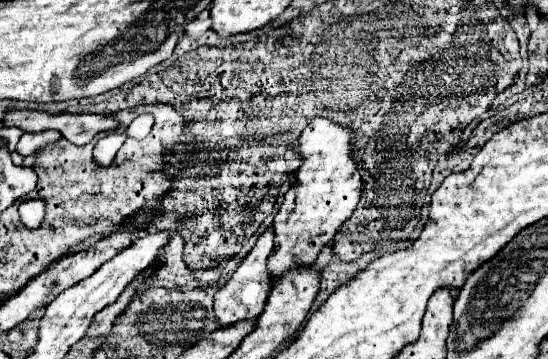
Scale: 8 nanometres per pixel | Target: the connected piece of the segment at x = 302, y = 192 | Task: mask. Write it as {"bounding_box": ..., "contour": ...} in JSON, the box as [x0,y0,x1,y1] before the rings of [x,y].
{"bounding_box":[267,116,363,280],"contour":[[[315,116],[301,132],[299,152],[301,152],[303,164],[295,172],[295,182],[287,190],[285,200],[273,220],[275,248],[273,248],[267,264],[269,264],[269,272],[275,272],[275,280],[281,276],[281,272],[291,268],[293,264],[313,264],[317,254],[321,252],[321,248],[333,240],[335,232],[357,208],[357,202],[359,202],[359,196],[363,190],[363,180],[361,180],[361,174],[357,172],[357,162],[355,162],[355,156],[351,150],[353,136],[355,136],[353,128],[341,126],[341,124],[337,124],[329,118],[321,118],[321,116]]]}

